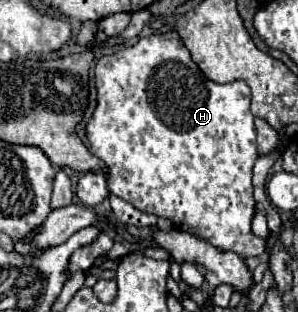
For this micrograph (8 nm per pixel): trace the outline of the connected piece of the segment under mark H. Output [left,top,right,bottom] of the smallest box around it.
[87,31,265,257]

